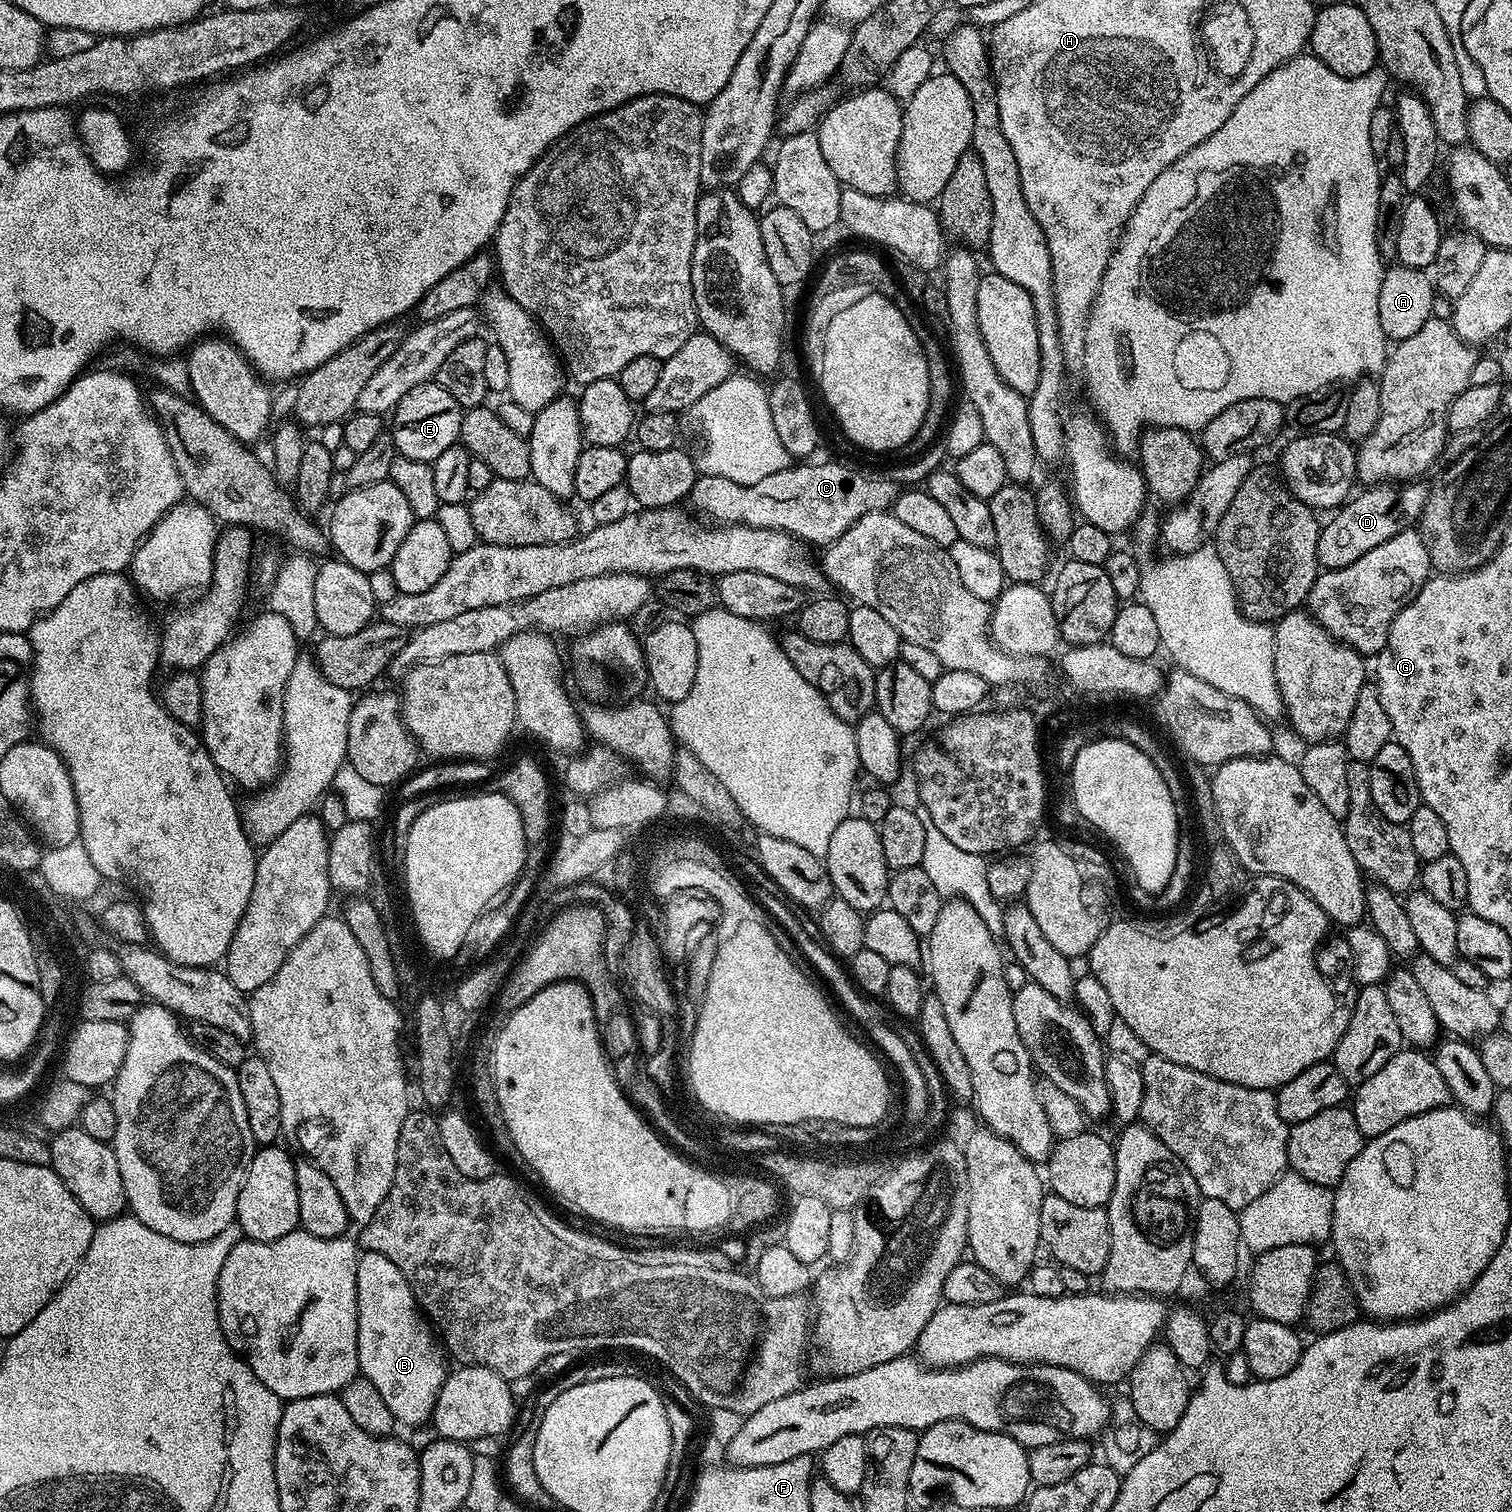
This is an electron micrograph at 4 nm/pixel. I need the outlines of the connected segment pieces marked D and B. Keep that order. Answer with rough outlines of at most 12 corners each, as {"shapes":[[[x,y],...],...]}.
{"shapes":[[[1424,482],[1365,487],[1320,529],[1320,568],[1345,568],[1413,527]],[[359,1253],[359,1375],[427,1425],[450,1364],[402,1270]]]}

